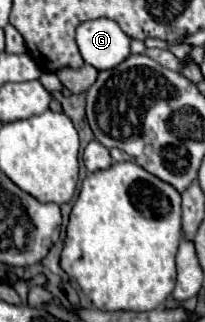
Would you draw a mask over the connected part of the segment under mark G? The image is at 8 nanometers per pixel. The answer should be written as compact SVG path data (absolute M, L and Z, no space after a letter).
M109 18L87 20L77 28L77 46L85 64L109 70L121 64L129 52L131 38Z

